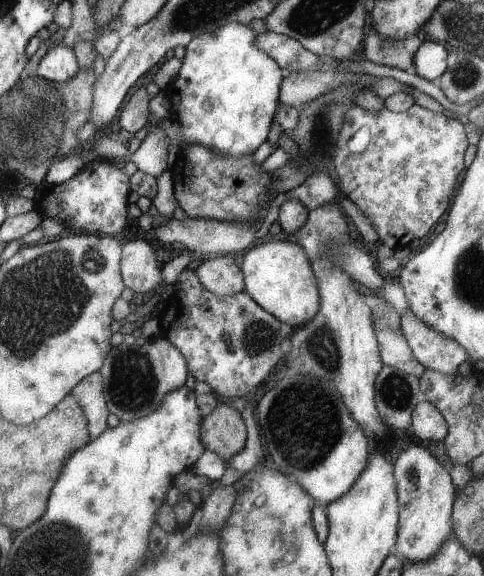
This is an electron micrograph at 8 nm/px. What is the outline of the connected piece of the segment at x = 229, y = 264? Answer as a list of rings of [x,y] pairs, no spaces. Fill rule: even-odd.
[[[232,255],[204,260],[195,272],[203,286],[220,298],[234,297],[246,289],[242,267]]]

